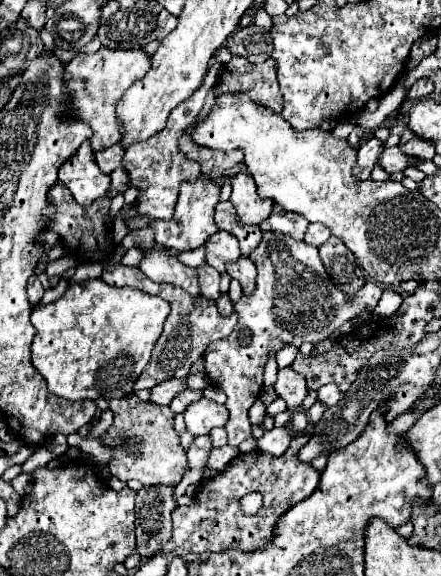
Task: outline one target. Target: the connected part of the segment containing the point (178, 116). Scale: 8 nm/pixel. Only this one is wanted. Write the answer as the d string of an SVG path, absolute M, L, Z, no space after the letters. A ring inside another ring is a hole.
M212 62L206 76L204 76L204 84L188 98L184 100L178 108L172 110L172 114L168 116L168 124L162 132L154 134L152 138L144 140L144 142L136 142L134 146L128 148L128 152L124 154L124 160L122 160L122 166L124 170L128 172L130 176L130 184L134 188L140 190L138 194L138 202L136 202L136 210L138 210L138 216L134 220L134 226L130 230L140 230L140 228L146 228L150 220L170 220L174 216L174 206L176 206L176 200L178 200L178 190L180 190L180 184L184 180L196 180L200 176L200 164L194 162L194 160L188 160L180 148L178 148L178 140L180 136L184 134L186 128L190 128L190 124L196 120L196 116L200 114L202 106L204 106L204 100L206 100L206 94L212 90L212 86L218 82L218 76L220 76L220 70L222 66L218 62Z

